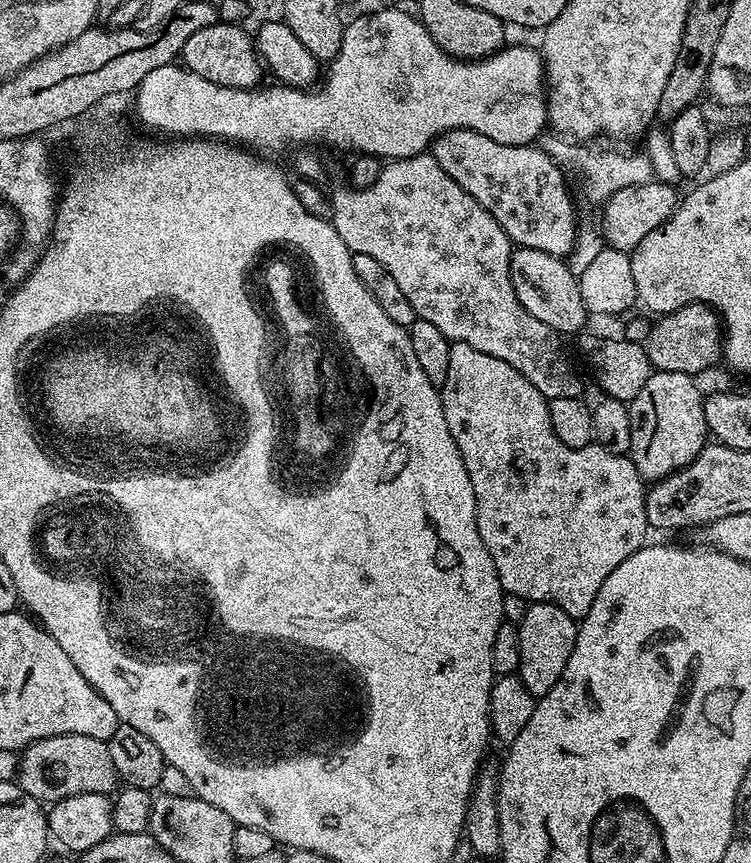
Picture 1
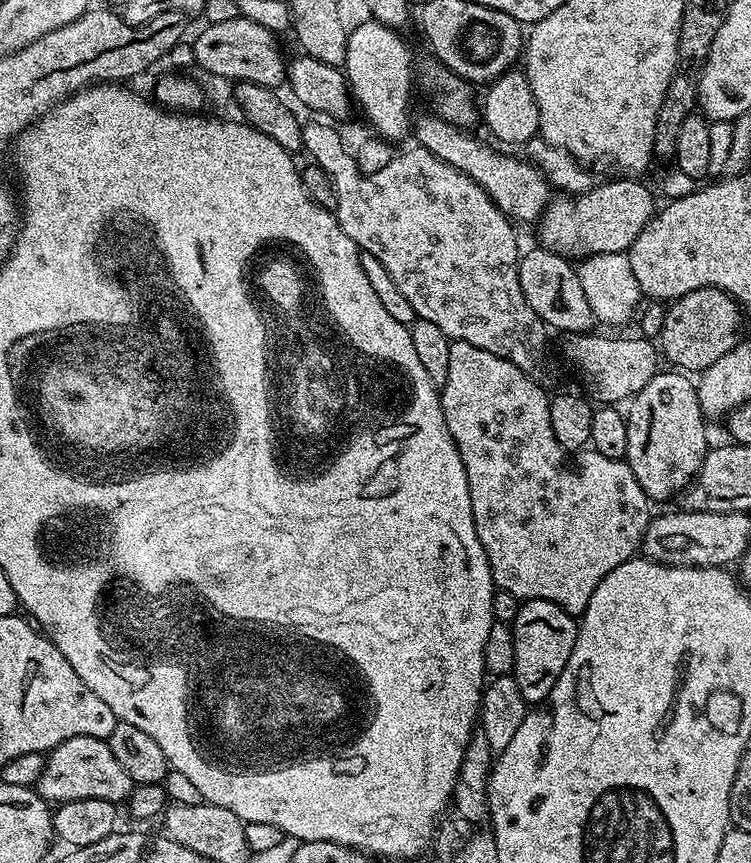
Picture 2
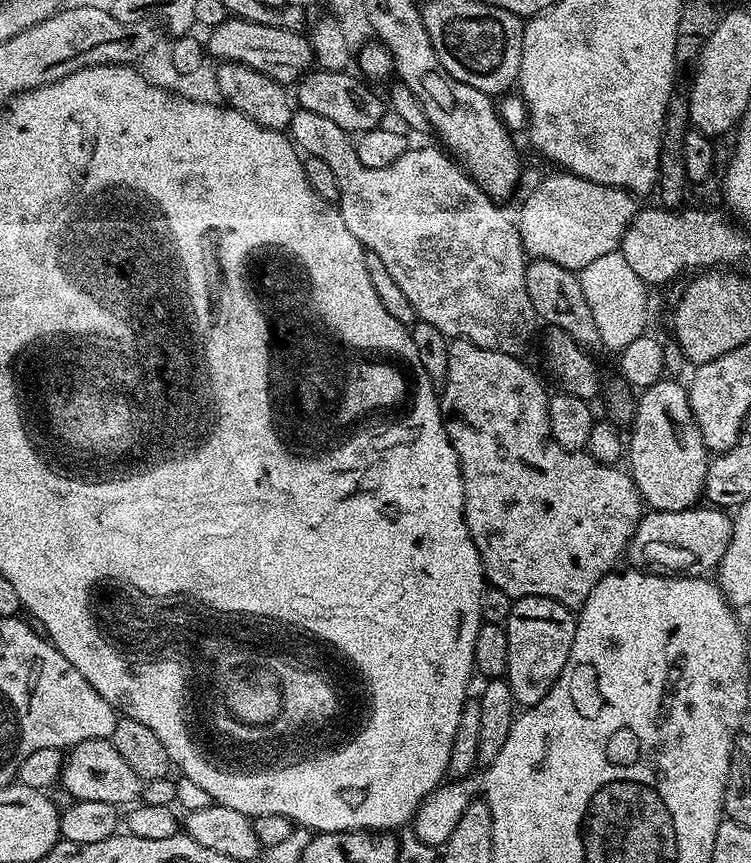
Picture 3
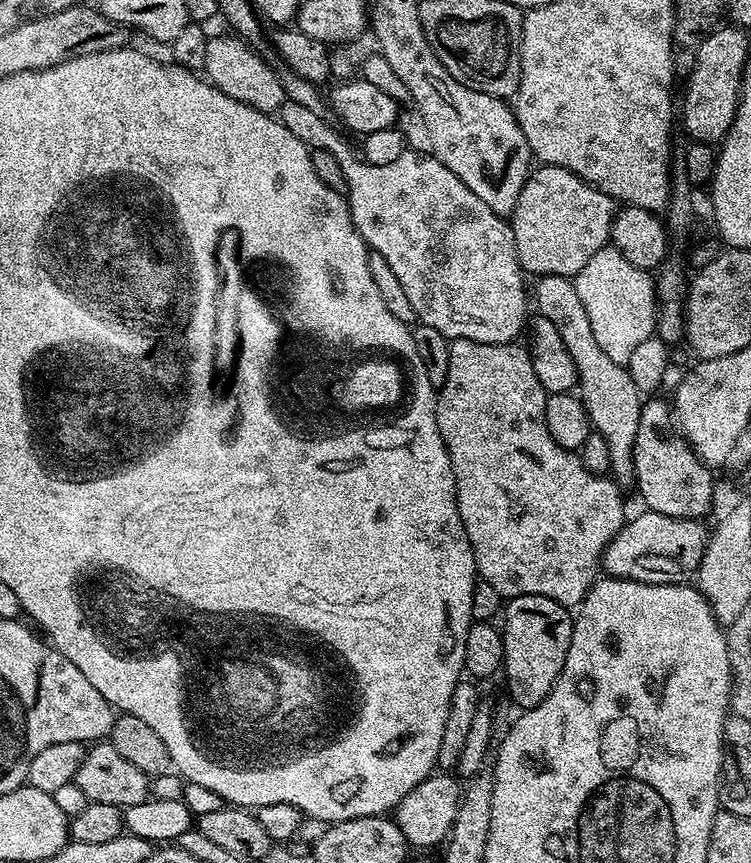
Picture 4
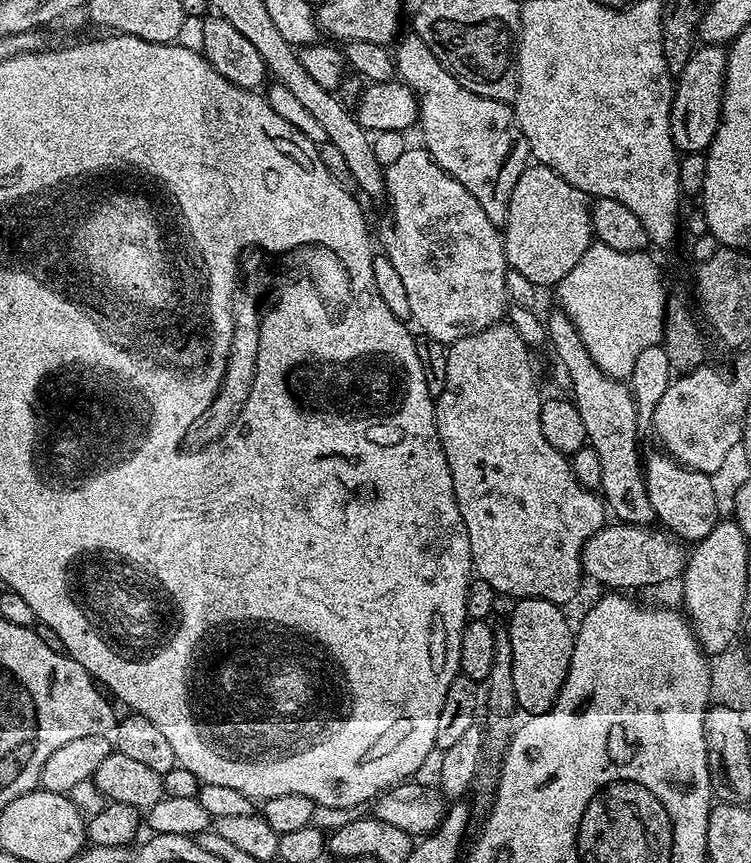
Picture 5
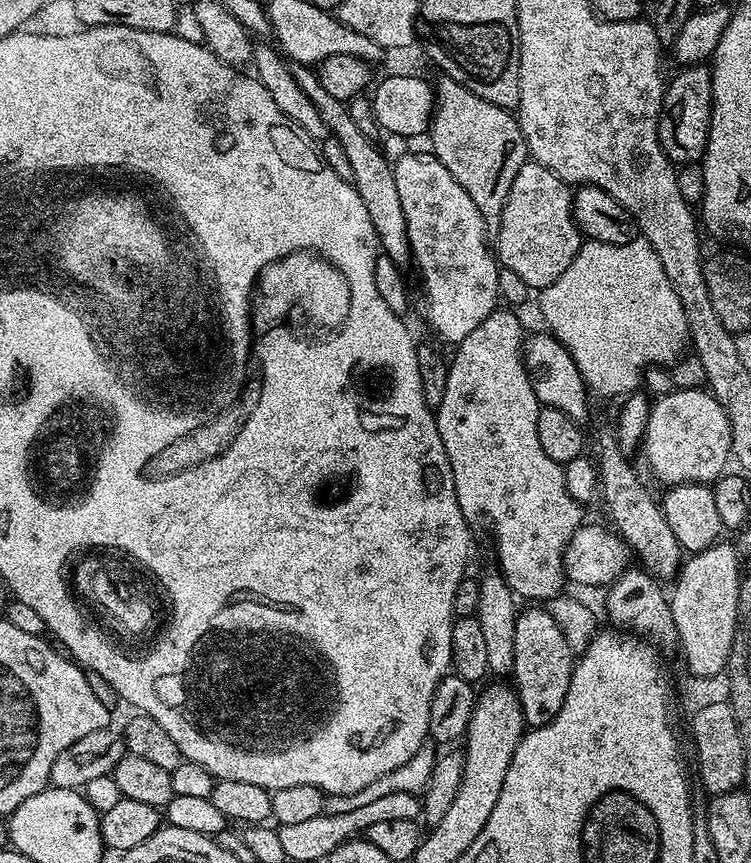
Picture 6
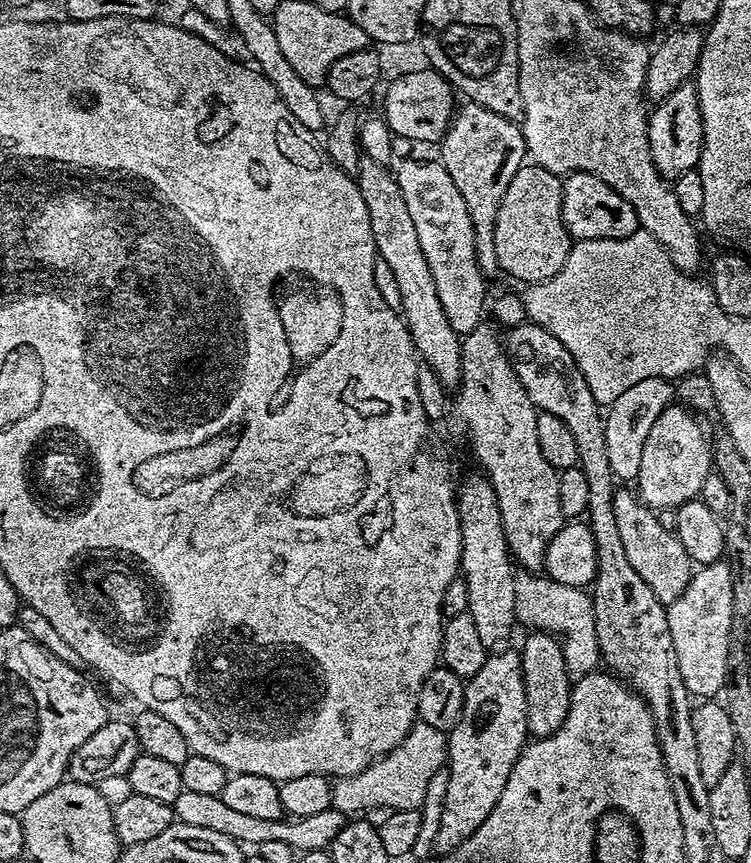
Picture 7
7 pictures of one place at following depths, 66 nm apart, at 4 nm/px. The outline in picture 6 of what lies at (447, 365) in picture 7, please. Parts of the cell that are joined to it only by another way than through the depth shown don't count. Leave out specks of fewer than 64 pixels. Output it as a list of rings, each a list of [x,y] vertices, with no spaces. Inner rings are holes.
[[[292,64],[291,70],[298,86],[306,90],[306,98],[314,102],[314,110],[322,114],[322,122],[328,128],[331,139],[340,143],[346,158],[350,161],[350,171],[354,173],[354,178],[350,182],[358,190],[362,203],[366,205],[366,214],[370,214],[370,222],[374,222],[376,238],[383,255],[391,258],[395,264],[407,265],[406,262],[409,263],[412,260],[412,247],[408,241],[406,214],[402,214],[402,202],[398,198],[398,182],[394,182],[396,169],[393,161],[385,158],[373,137],[362,134],[358,123],[350,118],[347,103],[333,98],[322,87],[322,82],[318,82],[315,71],[309,65]]]

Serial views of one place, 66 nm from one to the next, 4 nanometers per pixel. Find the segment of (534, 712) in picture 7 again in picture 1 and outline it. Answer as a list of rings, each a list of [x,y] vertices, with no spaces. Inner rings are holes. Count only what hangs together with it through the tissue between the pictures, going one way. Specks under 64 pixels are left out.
[[[529,603],[526,618],[518,626],[520,629],[520,681],[537,698],[554,690],[554,682],[562,678],[562,670],[566,670],[566,662],[570,662],[570,654],[574,654],[577,621],[553,604]]]

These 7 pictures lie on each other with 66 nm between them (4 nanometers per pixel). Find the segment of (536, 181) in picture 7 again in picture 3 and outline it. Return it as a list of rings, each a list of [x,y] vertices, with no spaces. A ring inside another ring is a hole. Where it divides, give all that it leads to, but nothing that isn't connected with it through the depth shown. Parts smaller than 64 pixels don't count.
[[[556,170],[525,198],[520,208],[518,227],[522,246],[532,260],[558,262],[558,266],[578,274],[590,262],[602,258],[602,254],[619,249],[637,211],[638,200],[632,193]]]

